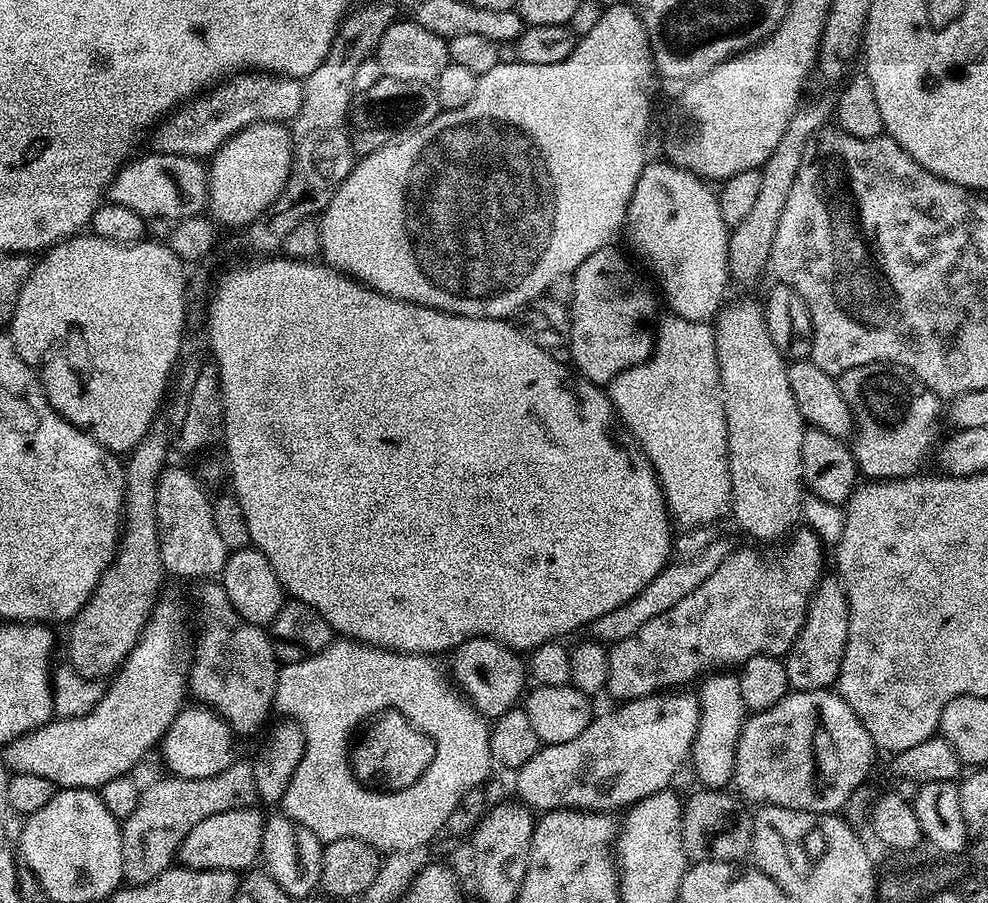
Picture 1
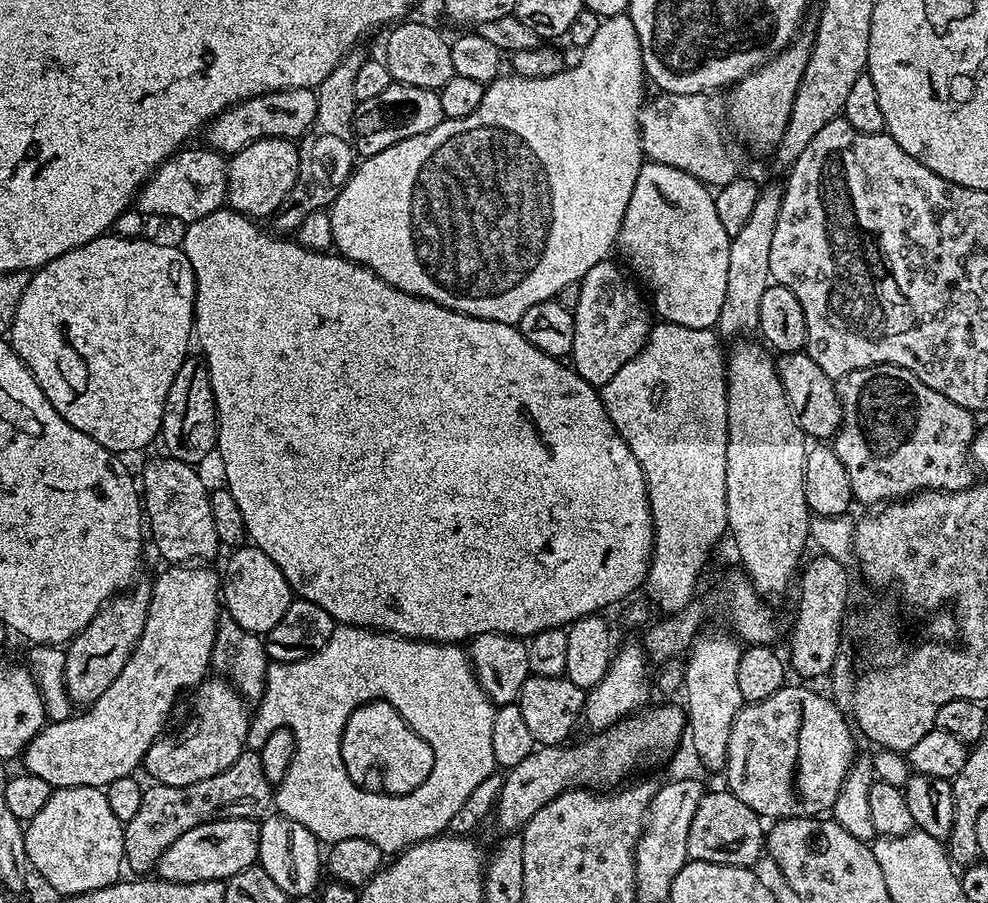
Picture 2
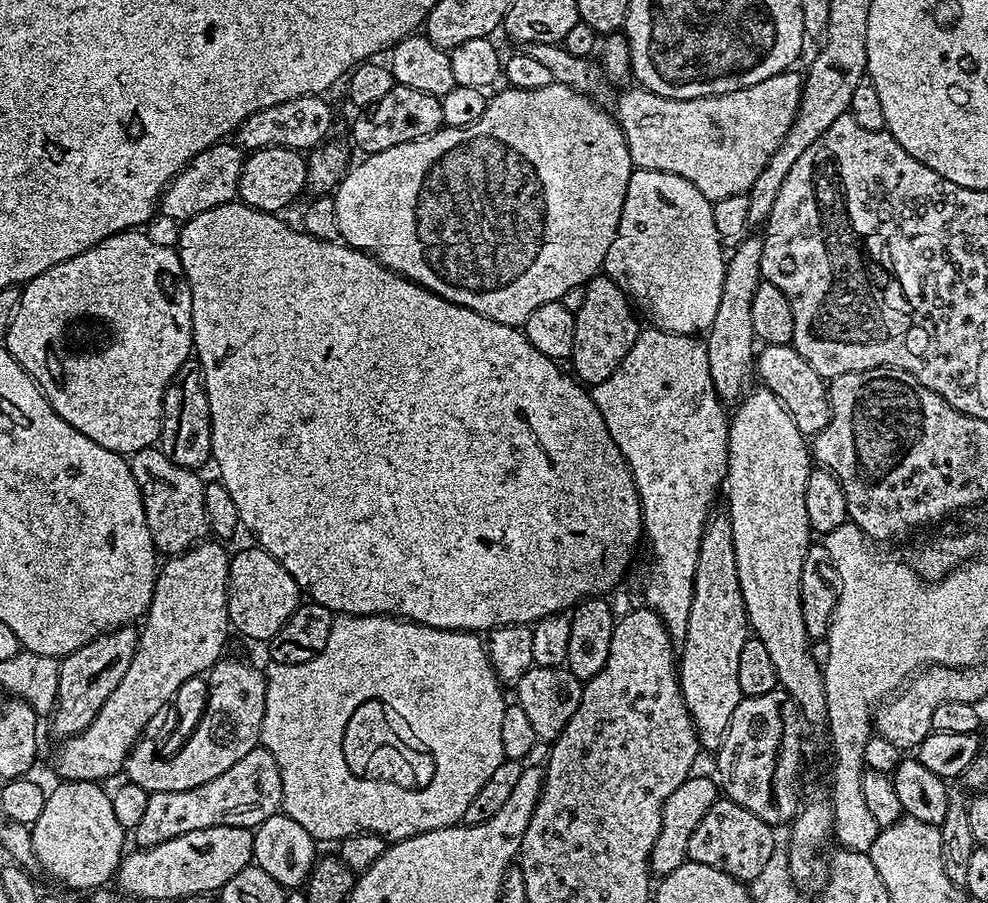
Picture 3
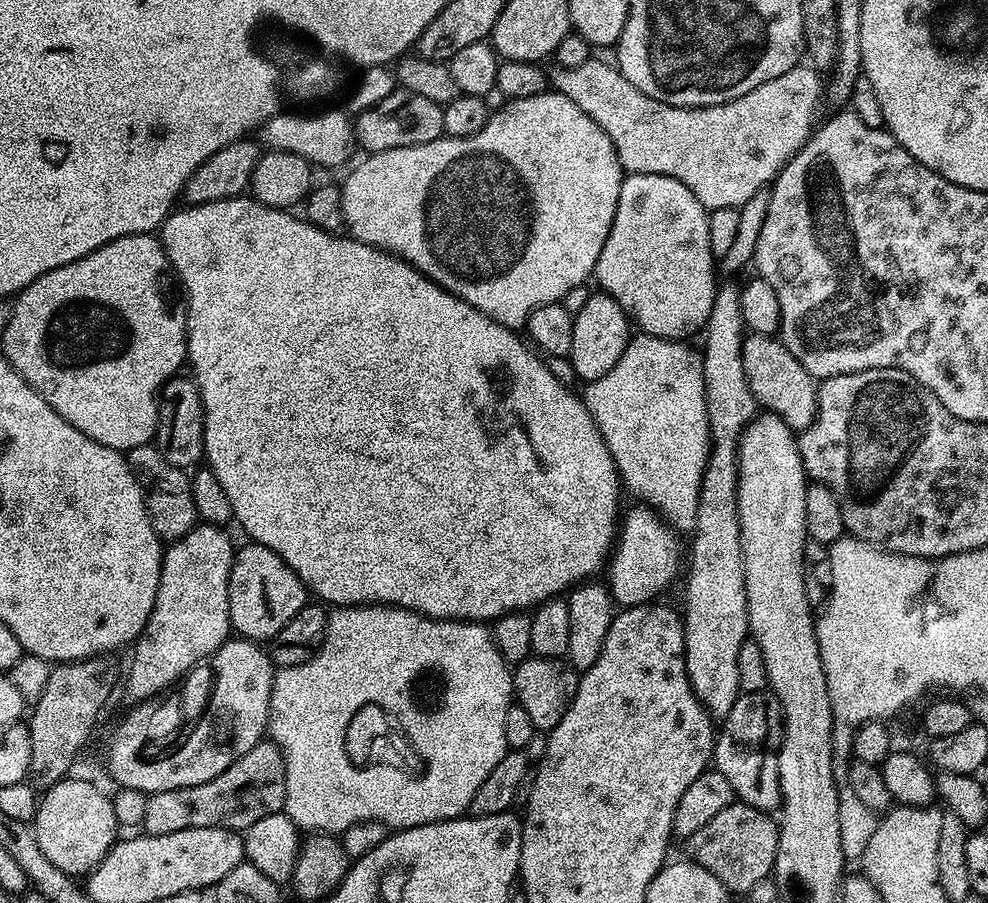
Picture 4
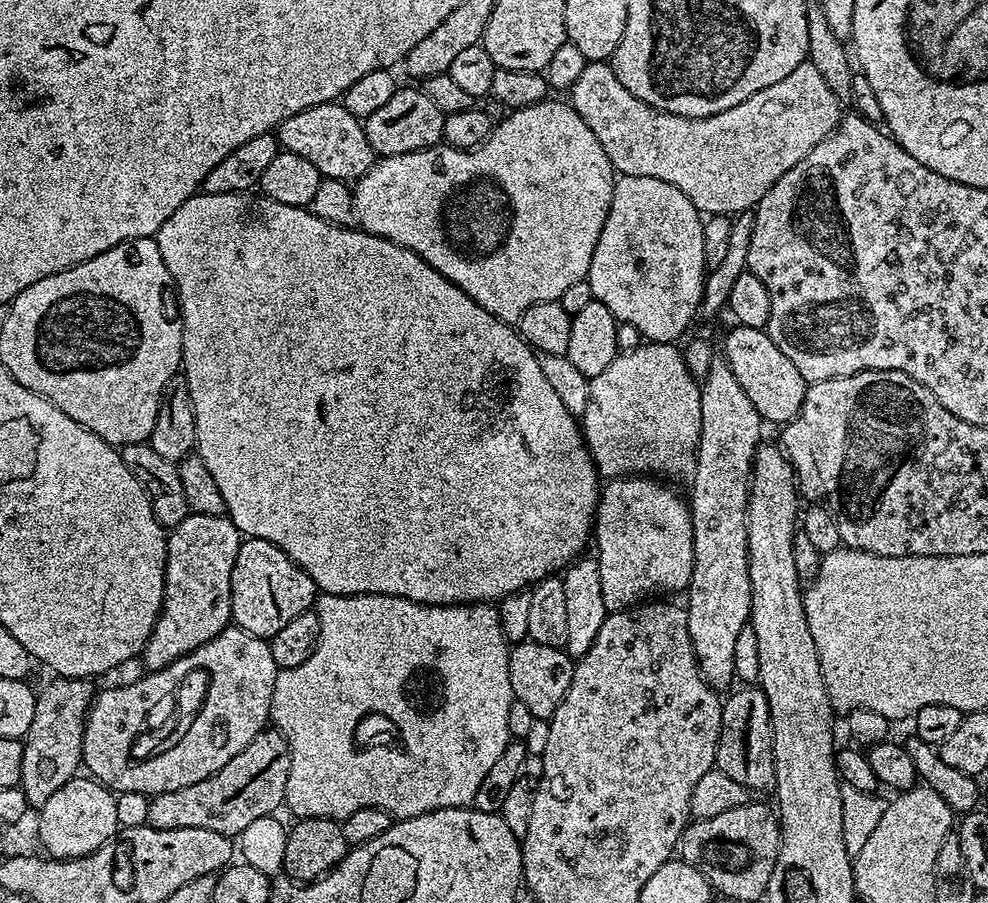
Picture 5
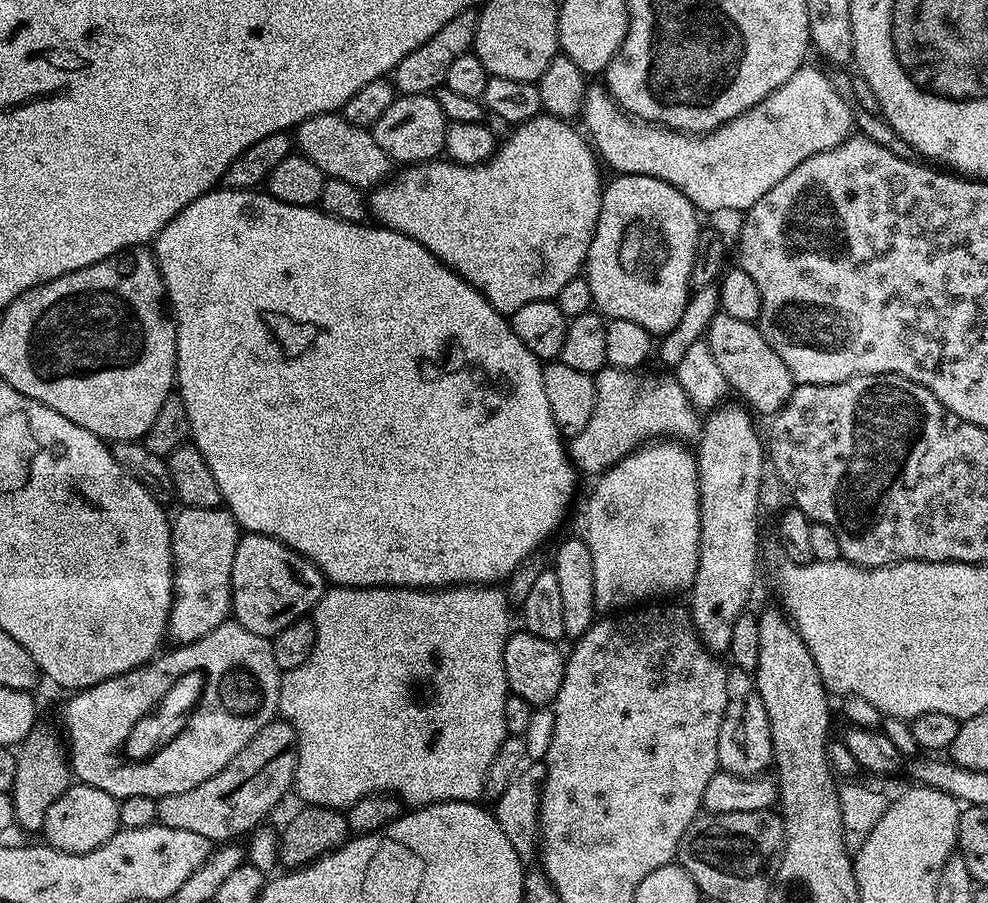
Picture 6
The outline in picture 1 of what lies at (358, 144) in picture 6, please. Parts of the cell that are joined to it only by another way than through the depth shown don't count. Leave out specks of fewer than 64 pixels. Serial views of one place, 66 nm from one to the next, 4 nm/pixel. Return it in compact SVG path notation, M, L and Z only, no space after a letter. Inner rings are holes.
M241 70L187 99L155 125L155 151L179 156L211 158L234 134L251 124L274 122L287 125L296 119L304 102L299 79L263 70Z

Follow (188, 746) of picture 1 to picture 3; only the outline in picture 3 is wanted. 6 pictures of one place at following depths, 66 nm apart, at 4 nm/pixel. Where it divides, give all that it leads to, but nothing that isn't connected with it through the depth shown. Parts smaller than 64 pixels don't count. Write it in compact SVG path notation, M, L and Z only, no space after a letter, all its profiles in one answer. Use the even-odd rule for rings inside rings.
M228 659L219 660L207 677L208 701L194 733L196 756L184 752L181 756L166 757L163 764L157 749L148 752L148 744L144 744L140 752L131 752L128 756L126 773L128 772L127 779L131 783L142 786L150 794L190 790L194 786L202 786L202 782L218 778L218 774L226 774L234 762L246 758L250 750L257 748L268 681L265 673L261 669L259 672L254 665L247 664L244 660Z

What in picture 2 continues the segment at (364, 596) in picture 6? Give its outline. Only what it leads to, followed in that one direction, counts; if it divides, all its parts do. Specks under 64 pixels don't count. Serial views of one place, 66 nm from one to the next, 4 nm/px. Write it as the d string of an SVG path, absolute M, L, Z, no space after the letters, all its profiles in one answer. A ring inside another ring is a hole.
M341 624L318 654L302 658L302 662L269 663L268 685L255 708L248 726L249 745L261 746L272 731L280 728L288 728L295 742L293 760L274 794L275 811L301 826L309 826L308 816L324 816L324 836L328 842L342 838L366 838L366 842L431 840L451 825L462 802L466 802L471 792L481 782L486 782L486 778L498 768L492 748L497 705L492 703L476 681L472 661L459 643L411 640L405 636L393 636L391 632L377 632L374 628L355 628L353 624ZM374 700L385 700L394 706L407 724L425 724L428 728L436 728L438 738L434 742L439 748L430 774L403 794L369 792L366 788L358 787L348 773L346 756L342 751L344 727L354 709Z

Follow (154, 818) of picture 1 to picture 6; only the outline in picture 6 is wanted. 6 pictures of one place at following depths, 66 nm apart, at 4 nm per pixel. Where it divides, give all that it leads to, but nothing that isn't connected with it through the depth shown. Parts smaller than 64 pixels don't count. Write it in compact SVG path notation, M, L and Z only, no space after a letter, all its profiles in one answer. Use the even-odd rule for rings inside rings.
M271 720L214 778L198 782L194 790L182 794L166 794L156 800L156 823L170 830L190 830L213 842L232 842L249 835L276 807L293 787L296 753L296 731L287 720Z

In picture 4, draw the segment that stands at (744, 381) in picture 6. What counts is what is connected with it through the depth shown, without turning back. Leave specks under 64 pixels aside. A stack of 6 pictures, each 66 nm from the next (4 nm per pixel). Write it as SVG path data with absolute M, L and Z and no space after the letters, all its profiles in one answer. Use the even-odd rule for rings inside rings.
M745 335L742 366L746 370L746 382L761 409L782 418L782 422L786 422L786 426L790 426L797 434L812 425L816 417L817 381L804 369L802 362L798 362L794 354L786 350L779 338Z

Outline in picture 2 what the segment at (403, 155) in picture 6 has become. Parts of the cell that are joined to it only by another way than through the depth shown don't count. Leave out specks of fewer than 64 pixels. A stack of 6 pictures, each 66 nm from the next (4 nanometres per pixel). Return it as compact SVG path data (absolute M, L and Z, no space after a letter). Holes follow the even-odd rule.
M393 82L374 98L359 101L352 115L352 147L367 158L402 142L414 134L426 134L444 120L440 93L434 88L406 86Z

